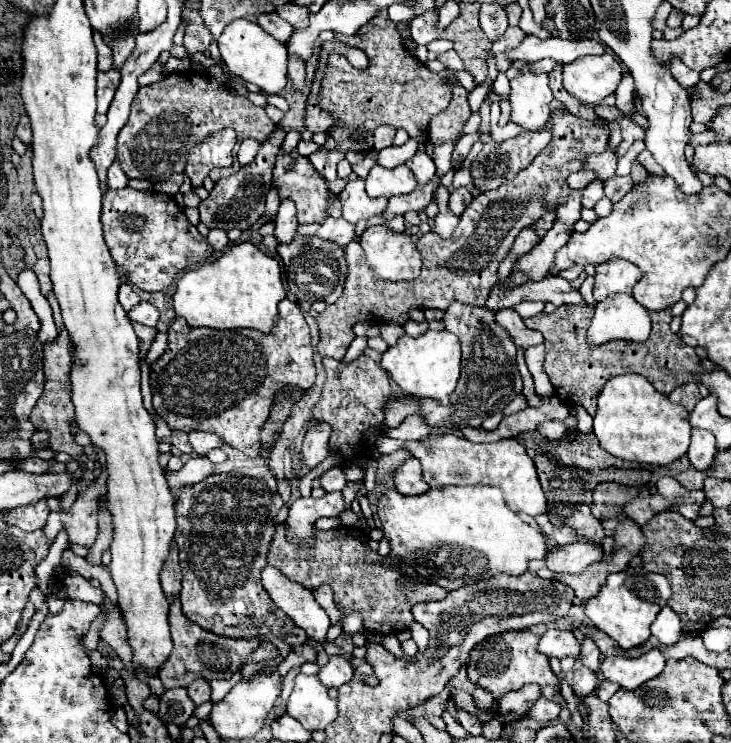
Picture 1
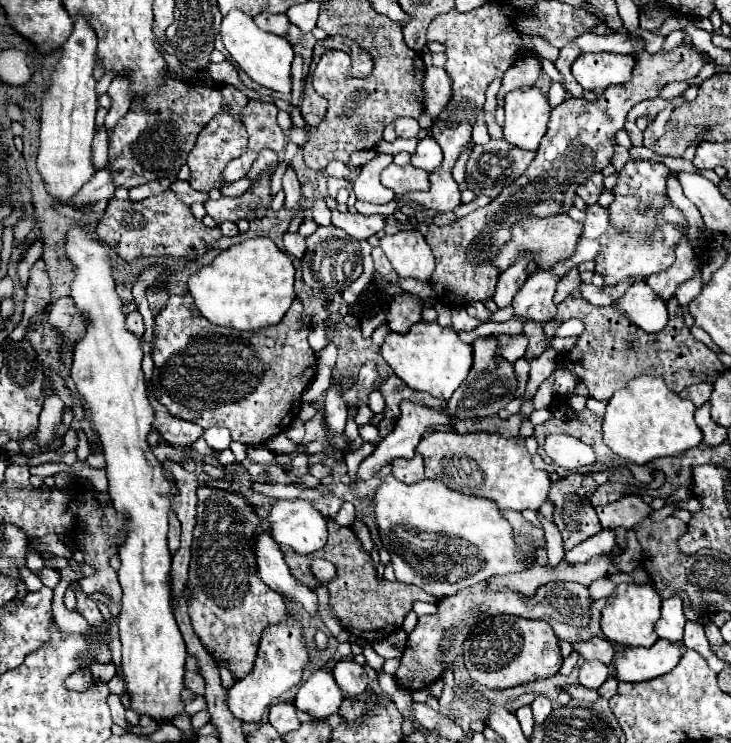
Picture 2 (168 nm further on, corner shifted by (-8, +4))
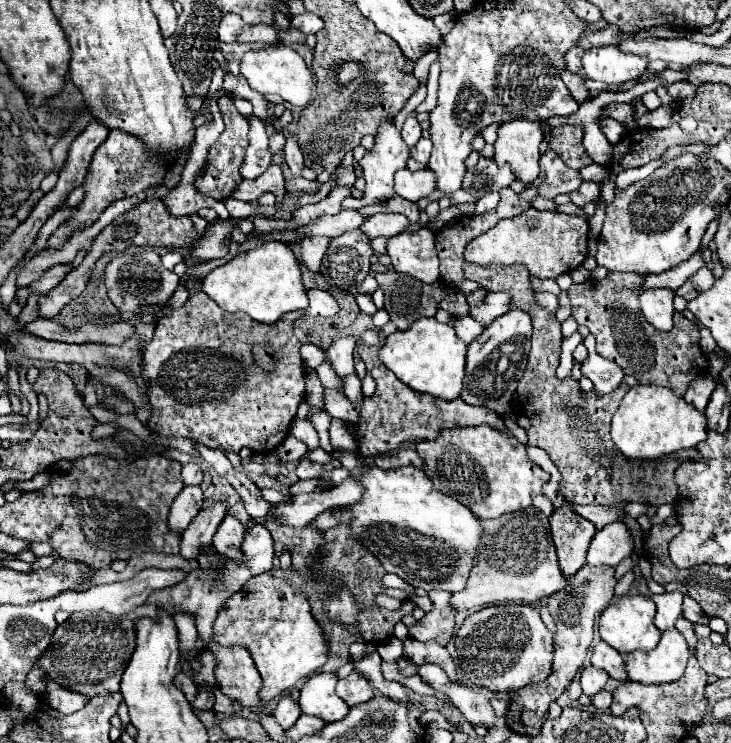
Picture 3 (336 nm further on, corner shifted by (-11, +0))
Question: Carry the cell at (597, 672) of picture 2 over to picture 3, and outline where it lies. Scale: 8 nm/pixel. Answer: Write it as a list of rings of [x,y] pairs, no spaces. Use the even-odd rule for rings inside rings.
[[[585,666],[583,670],[581,670],[581,688],[583,688],[583,694],[587,694],[587,696],[595,696],[599,690],[603,690],[605,688],[605,684],[607,684],[607,680],[609,680],[609,676],[607,676],[607,672],[603,672],[603,670],[599,670],[599,668],[595,668],[595,666]]]

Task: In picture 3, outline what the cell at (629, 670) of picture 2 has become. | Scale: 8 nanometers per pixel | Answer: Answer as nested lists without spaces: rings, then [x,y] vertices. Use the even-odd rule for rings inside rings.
[[[665,632],[659,646],[651,652],[631,652],[625,656],[627,676],[639,684],[665,684],[683,676],[689,658],[685,638],[677,632]]]

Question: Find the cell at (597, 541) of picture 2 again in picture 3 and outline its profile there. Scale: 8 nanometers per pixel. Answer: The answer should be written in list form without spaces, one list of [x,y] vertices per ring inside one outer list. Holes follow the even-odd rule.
[[[611,522],[591,540],[587,552],[587,564],[607,564],[617,566],[621,560],[629,558],[633,552],[633,538],[623,522]]]

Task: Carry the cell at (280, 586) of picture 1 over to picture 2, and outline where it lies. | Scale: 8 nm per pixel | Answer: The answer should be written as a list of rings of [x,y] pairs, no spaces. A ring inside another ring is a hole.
[[[260,532],[260,536],[256,536],[256,566],[260,580],[274,592],[296,600],[308,614],[318,612],[318,600],[314,590],[300,584],[290,574],[282,558],[280,546],[268,536],[268,532]]]

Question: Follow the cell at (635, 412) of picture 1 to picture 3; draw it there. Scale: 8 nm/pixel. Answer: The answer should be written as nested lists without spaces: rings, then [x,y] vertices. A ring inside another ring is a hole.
[[[653,384],[633,386],[621,400],[613,422],[611,438],[625,458],[633,460],[657,460],[663,454],[671,454],[683,448],[693,448],[707,438],[703,412],[697,412],[683,398],[675,396],[669,388]]]

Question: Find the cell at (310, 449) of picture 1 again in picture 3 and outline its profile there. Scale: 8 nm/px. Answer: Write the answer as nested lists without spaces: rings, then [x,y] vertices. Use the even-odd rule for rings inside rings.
[[[339,338],[327,350],[329,356],[331,356],[331,362],[333,362],[333,370],[335,370],[337,378],[341,380],[341,386],[343,386],[343,380],[349,374],[355,372],[355,368],[353,368],[353,350],[355,350],[355,340],[353,338]]]

